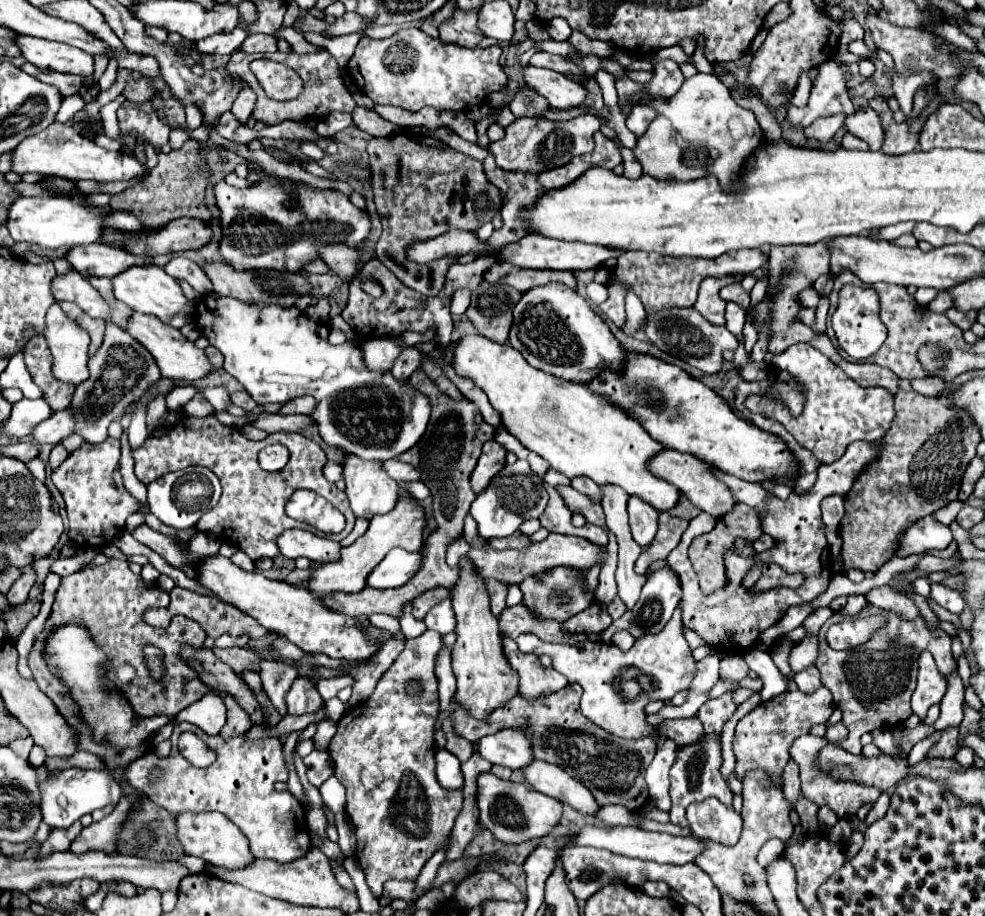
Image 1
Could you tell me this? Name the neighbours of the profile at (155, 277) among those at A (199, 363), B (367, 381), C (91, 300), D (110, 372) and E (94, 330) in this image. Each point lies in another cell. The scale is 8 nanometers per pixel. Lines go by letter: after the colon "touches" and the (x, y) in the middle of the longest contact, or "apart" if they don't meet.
A: touches (157, 318)
B: touches (194, 313)
C: touches (126, 304)
D: apart
E: apart

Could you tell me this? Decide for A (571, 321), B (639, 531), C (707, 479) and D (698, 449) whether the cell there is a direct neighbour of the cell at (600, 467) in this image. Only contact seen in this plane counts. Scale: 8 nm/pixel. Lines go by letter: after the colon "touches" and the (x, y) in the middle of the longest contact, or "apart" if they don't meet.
A: touches (540, 368)
B: touches (646, 501)
C: touches (656, 475)
D: touches (626, 413)

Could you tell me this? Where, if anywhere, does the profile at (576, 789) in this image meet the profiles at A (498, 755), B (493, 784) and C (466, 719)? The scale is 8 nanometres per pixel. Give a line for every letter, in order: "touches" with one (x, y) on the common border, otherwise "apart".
A: touches (526, 764)
B: touches (542, 793)
C: touches (571, 776)

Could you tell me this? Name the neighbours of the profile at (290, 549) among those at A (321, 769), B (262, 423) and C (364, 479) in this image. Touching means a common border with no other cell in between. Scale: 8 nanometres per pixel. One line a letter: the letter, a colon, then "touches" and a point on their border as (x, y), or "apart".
A: apart
B: apart
C: apart

